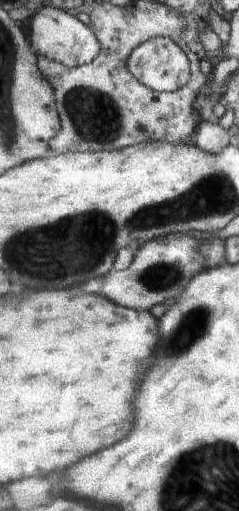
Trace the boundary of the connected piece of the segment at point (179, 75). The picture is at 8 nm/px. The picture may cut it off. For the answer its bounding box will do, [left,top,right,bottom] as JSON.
[128,37,192,93]

